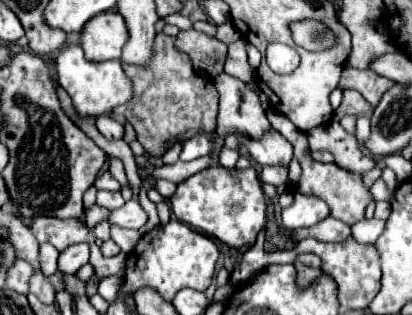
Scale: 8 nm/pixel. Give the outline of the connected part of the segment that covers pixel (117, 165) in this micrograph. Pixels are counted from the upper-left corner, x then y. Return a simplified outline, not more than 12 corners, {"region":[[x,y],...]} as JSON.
{"region":[[111,158],[109,171],[121,186],[128,186],[138,199],[139,191],[135,191],[126,177],[123,162]]}

